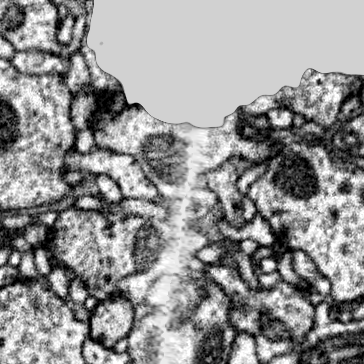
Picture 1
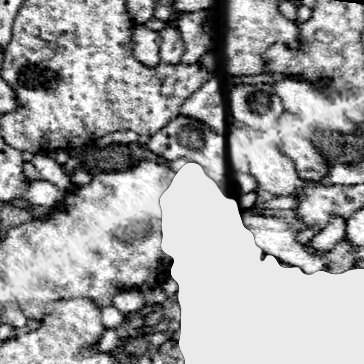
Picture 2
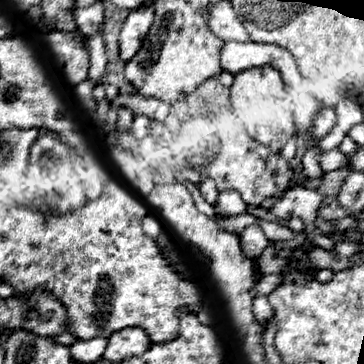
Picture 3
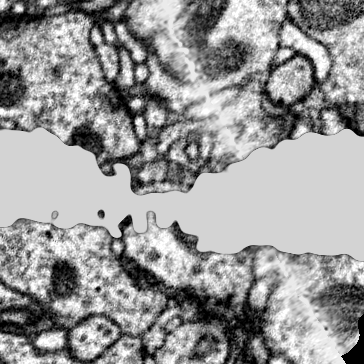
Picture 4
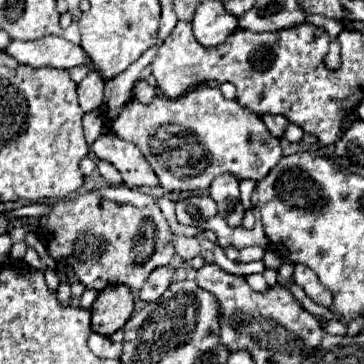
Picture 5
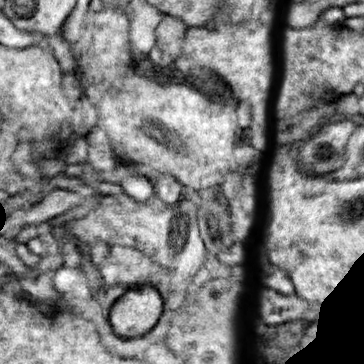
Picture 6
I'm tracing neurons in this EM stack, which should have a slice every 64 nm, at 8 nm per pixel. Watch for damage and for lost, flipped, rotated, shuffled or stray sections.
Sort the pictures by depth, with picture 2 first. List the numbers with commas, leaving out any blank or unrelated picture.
2, 3, 6, 4, 1, 5

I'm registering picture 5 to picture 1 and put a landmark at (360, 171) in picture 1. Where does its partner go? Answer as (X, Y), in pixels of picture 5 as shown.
(358, 182)

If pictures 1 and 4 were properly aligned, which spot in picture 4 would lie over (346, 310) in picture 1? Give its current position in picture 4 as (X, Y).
(83, 0)

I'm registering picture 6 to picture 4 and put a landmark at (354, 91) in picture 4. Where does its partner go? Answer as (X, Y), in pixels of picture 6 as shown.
(66, 325)

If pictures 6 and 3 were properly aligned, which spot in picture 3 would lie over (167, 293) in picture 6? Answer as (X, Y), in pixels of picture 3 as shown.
(224, 106)

